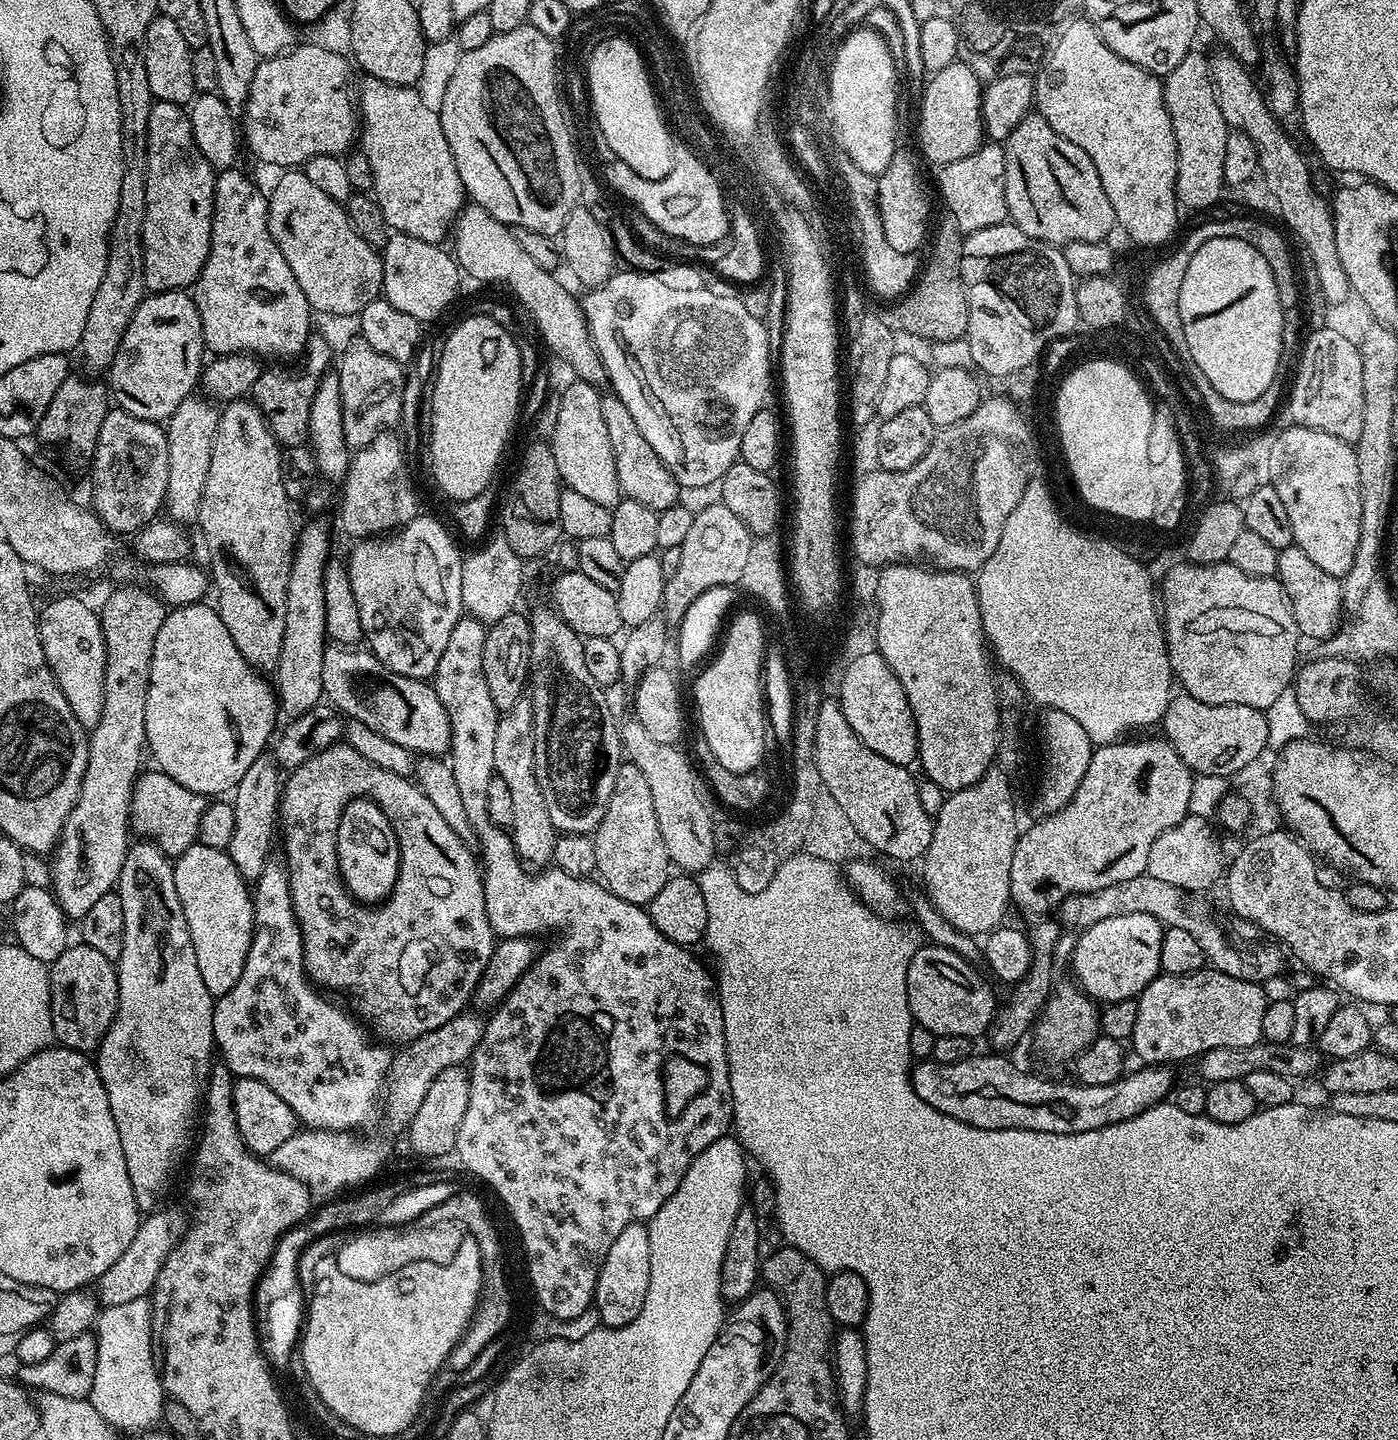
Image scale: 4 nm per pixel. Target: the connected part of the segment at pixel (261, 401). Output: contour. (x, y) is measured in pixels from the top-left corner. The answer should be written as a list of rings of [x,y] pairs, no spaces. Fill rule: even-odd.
[[[309,339],[307,347],[302,353],[304,359],[304,368],[300,368],[297,372],[279,372],[278,369],[272,368],[261,371],[258,382],[253,386],[250,396],[257,408],[264,413],[268,421],[268,429],[274,434],[274,438],[285,449],[293,448],[299,444],[304,444],[308,440],[308,431],[310,430],[310,406],[314,402],[314,394],[318,390],[318,382],[329,371],[331,362],[334,360],[334,352],[332,356],[332,348],[324,340]]]

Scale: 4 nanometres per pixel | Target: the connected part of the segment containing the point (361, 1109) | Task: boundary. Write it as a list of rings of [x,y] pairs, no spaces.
[[[269,858],[265,861],[262,874],[251,889],[254,934],[250,954],[246,954],[246,966],[242,966],[242,975],[238,982],[234,982],[234,990],[215,1001],[212,1038],[219,1059],[233,1077],[245,1076],[266,1082],[266,1086],[294,1110],[297,1121],[305,1129],[320,1128],[323,1132],[360,1130],[356,1128],[374,1123],[376,1115],[381,1115],[382,1093],[393,1053],[387,1052],[383,1043],[372,1044],[373,1033],[347,1007],[331,1004],[327,1000],[329,997],[308,979],[308,971],[304,969],[302,934],[290,898],[288,869],[277,860]]]

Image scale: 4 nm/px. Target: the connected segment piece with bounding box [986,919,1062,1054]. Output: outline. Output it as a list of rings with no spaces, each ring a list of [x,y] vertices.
[[[1055,919],[1040,920],[1033,928],[1027,929],[1028,940],[1032,944],[1032,961],[1030,970],[1017,982],[1011,985],[1008,1001],[997,1007],[996,1015],[992,1017],[986,1033],[986,1041],[993,1053],[1008,1054],[1011,1048],[1033,1031],[1034,1025],[1040,1015],[1040,1009],[1044,1007],[1044,1001],[1052,994],[1054,979],[1052,980],[1052,951],[1060,940],[1061,925]]]

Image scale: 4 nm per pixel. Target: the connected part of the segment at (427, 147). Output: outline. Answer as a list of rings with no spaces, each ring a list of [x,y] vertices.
[[[368,76],[360,84],[360,98],[358,94],[358,140],[362,142],[362,151],[369,159],[370,169],[373,170],[373,184],[371,191],[374,199],[382,210],[382,216],[393,233],[404,232],[410,238],[422,238],[422,242],[443,245],[450,229],[454,223],[454,217],[466,203],[466,193],[462,186],[462,178],[458,178],[458,166],[454,166],[454,154],[450,154],[450,142],[446,142],[446,134],[442,134],[442,122],[440,121],[439,111],[426,106],[420,99],[417,89],[412,86],[402,84],[387,84],[378,78]]]

